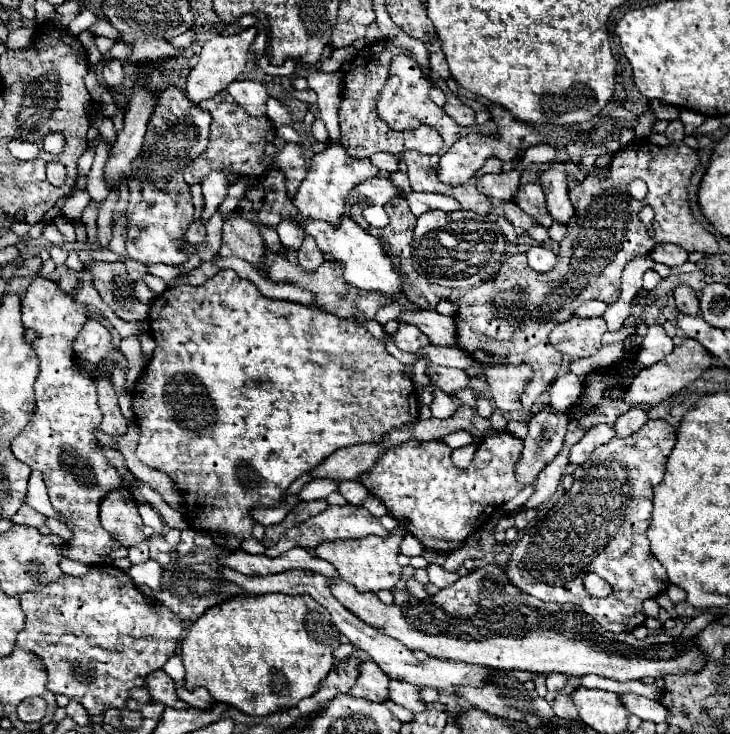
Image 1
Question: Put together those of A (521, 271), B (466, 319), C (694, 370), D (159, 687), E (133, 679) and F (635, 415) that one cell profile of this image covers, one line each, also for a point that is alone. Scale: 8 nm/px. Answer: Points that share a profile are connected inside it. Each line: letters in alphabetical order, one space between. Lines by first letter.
A B
C
D
E
F

